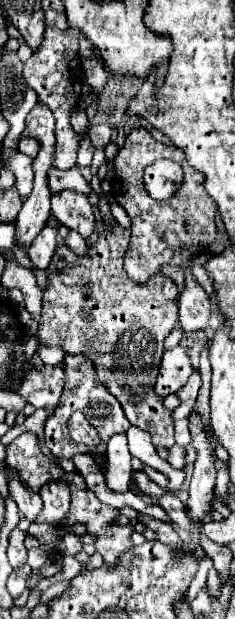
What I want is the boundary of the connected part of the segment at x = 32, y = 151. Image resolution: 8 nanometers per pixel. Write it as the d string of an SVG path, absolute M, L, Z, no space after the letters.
M23 137L23 139L19 141L19 151L35 159L35 157L37 157L37 151L39 151L39 143L37 143L33 137Z

